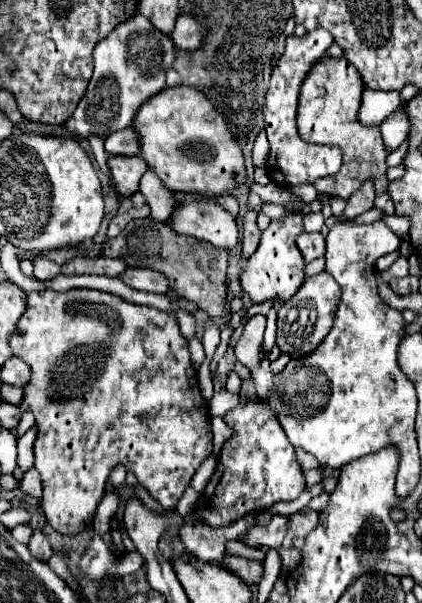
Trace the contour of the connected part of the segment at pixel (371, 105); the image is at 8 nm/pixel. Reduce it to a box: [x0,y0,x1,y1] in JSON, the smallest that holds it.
[359,90,401,126]

